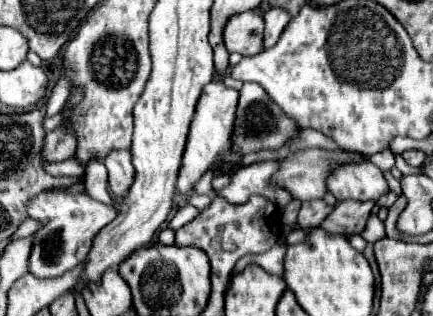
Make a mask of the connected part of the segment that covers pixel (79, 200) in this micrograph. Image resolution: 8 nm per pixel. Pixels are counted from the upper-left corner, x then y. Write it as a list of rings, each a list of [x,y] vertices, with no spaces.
[[[48,191],[36,195],[28,203],[28,217],[42,221],[42,227],[34,233],[30,273],[36,277],[58,277],[88,257],[94,237],[116,217],[116,209],[112,205],[90,199],[86,193],[70,195]]]

